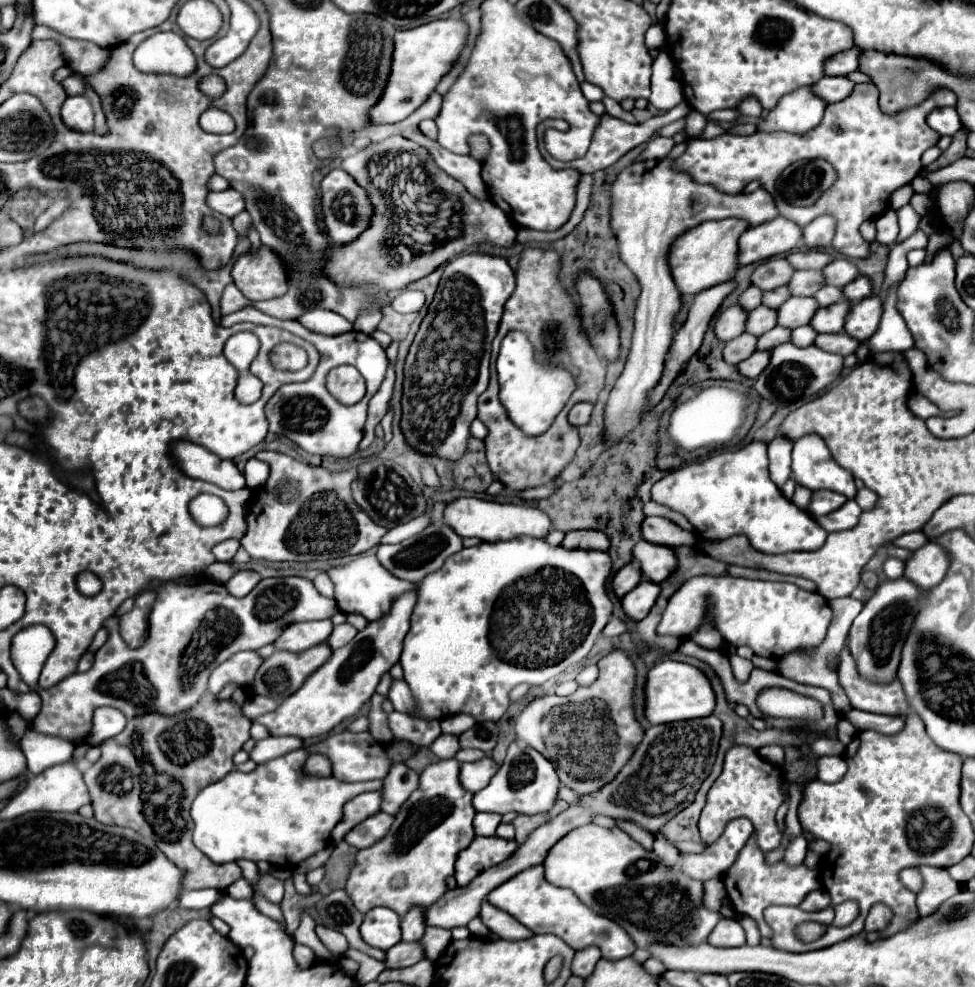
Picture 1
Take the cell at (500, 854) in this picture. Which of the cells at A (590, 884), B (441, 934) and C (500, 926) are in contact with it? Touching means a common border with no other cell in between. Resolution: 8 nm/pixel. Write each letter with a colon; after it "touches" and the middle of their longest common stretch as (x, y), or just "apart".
A: apart
B: apart
C: apart

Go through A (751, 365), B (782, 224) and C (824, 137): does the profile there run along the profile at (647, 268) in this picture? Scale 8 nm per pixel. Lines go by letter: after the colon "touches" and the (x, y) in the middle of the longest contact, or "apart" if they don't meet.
A: apart
B: touches (765, 221)
C: touches (703, 182)

